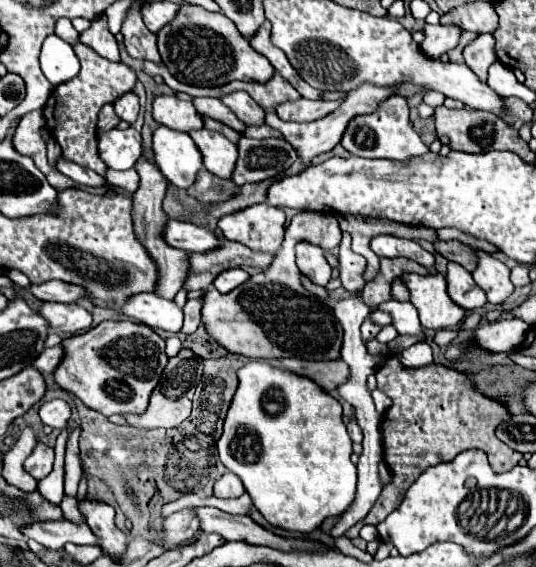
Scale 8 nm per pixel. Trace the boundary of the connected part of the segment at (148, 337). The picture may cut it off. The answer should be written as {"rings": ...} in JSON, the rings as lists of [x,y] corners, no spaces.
{"rings":[[[104,321],[86,333],[68,337],[62,347],[66,355],[54,371],[56,383],[78,397],[88,409],[106,417],[144,413],[152,389],[158,385],[168,363],[164,339],[154,329],[132,321]]]}

